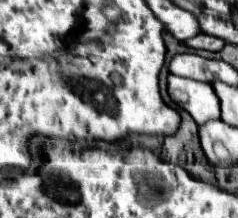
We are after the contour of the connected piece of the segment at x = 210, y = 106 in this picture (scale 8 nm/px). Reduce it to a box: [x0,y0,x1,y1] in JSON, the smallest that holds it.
[168,76,220,124]

